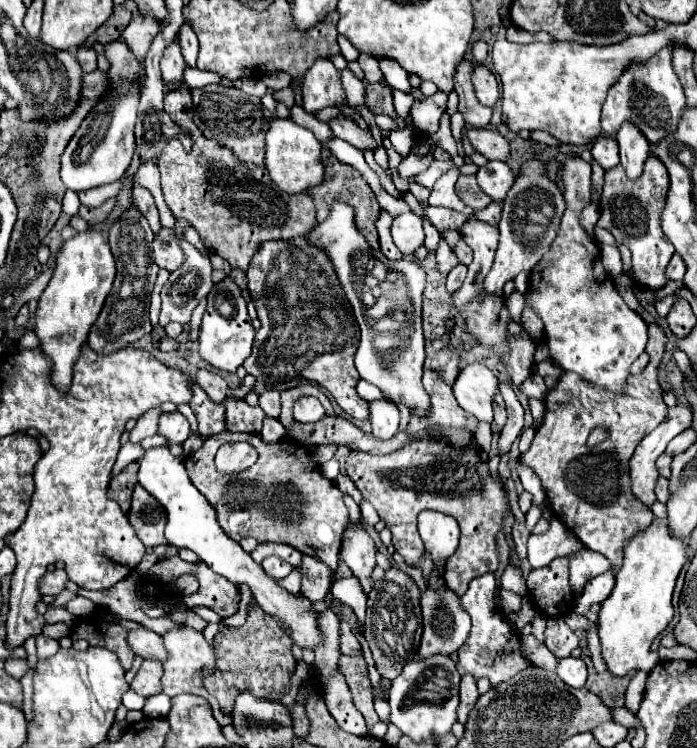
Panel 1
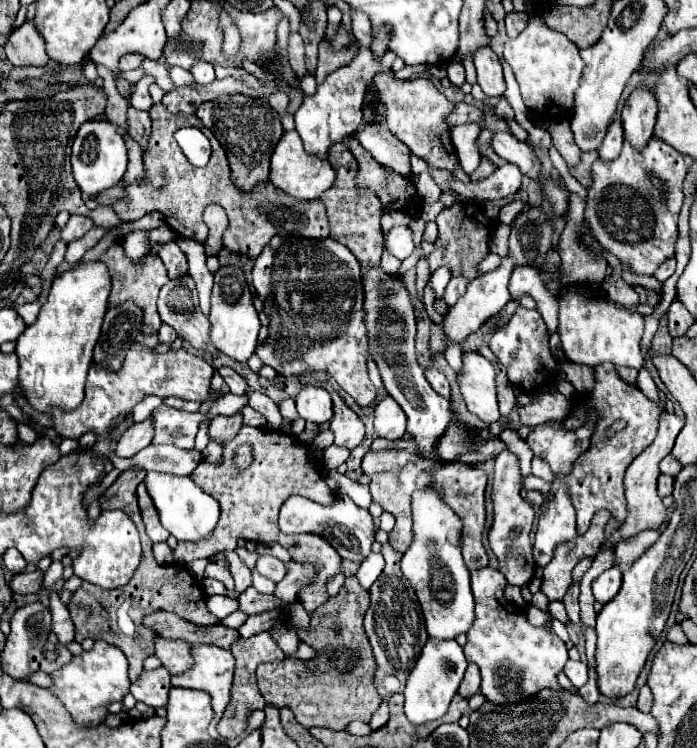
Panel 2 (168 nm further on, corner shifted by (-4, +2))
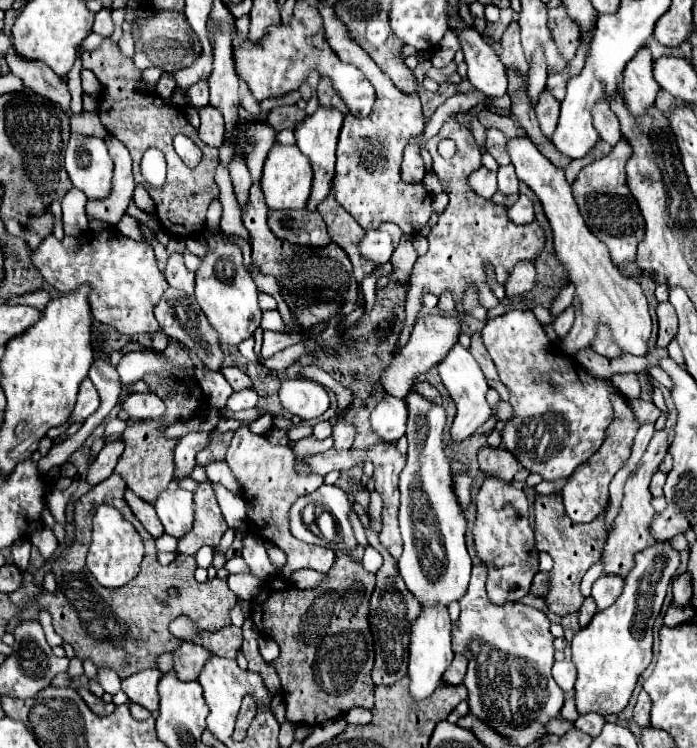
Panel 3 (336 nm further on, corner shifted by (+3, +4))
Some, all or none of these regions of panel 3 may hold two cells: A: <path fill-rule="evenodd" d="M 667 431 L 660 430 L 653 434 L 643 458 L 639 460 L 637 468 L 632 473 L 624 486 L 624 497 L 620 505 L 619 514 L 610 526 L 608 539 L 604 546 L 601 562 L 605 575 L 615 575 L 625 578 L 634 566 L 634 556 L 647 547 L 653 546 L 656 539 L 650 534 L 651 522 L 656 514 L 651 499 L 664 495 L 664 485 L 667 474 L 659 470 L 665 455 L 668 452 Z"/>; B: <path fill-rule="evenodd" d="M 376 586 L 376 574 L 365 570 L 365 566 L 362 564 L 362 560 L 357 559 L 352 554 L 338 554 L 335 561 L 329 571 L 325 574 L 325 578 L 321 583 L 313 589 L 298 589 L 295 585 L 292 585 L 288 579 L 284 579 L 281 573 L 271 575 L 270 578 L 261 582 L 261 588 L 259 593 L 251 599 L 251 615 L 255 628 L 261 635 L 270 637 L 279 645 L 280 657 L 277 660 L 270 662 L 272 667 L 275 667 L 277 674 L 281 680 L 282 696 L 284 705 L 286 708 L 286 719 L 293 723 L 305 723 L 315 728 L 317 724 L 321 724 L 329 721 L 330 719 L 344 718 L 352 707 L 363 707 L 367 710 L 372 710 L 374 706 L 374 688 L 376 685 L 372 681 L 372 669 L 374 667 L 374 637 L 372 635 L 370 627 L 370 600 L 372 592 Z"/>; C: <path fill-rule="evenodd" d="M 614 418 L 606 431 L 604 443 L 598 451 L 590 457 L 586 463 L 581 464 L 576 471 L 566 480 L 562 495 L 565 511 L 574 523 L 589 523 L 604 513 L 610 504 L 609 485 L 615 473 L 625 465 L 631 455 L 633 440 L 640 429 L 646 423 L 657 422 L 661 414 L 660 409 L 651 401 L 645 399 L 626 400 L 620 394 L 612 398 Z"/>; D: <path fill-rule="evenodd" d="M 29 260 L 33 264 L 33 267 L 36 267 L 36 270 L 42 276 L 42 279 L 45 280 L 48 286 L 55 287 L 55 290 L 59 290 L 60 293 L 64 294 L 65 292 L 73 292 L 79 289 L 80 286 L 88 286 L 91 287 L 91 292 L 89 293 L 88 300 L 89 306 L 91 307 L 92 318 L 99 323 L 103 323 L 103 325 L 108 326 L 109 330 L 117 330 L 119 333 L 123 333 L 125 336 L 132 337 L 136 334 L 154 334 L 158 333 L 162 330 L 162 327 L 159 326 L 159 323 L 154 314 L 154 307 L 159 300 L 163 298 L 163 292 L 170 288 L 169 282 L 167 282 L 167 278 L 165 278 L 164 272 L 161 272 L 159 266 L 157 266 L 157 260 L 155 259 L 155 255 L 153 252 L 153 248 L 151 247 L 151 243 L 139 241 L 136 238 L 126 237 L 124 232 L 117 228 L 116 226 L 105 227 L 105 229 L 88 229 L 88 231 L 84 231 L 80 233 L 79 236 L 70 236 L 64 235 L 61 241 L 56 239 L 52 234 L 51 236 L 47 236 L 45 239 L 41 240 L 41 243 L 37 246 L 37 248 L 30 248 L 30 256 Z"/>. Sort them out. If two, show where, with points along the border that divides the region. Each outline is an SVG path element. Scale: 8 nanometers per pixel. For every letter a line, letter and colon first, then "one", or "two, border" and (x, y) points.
A: two, border (660, 470), (651, 478), (649, 483), (649, 492), (652, 496)
B: one
C: two, border (628, 400), (628, 407), (634, 419), (640, 425)
D: one

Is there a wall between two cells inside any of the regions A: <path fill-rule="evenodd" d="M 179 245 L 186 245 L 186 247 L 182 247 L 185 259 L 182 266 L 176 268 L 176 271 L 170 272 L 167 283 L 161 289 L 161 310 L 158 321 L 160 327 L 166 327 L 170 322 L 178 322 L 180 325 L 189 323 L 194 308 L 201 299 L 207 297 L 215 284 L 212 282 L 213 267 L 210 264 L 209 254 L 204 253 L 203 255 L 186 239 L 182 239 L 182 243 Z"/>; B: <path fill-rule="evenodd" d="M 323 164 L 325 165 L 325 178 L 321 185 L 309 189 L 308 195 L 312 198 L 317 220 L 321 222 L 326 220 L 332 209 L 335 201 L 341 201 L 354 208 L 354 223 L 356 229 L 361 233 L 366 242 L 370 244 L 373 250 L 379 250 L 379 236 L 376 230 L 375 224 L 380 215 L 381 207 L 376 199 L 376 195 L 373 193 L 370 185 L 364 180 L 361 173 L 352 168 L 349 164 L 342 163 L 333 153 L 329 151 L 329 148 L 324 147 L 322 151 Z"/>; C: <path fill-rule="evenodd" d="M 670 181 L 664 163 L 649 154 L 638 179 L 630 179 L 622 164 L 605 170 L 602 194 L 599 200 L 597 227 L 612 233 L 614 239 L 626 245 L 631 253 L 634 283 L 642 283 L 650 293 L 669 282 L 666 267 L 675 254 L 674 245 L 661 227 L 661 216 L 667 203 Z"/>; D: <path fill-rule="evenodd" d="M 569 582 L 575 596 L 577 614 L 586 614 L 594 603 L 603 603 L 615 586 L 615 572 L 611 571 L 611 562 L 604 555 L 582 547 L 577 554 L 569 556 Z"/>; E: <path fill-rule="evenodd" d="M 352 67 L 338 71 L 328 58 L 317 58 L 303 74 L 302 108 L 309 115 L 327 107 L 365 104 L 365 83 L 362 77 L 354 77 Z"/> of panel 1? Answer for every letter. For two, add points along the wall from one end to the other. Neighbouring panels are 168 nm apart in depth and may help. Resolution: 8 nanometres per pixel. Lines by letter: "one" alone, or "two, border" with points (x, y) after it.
A: one
B: one
C: one
D: two, border (610, 570), (608, 569), (594, 576), (575, 598)
E: two, border (341, 71), (340, 82), (345, 93), (345, 99), (349, 104)

